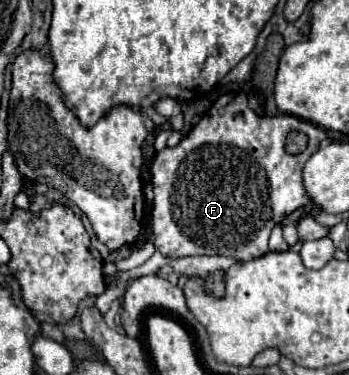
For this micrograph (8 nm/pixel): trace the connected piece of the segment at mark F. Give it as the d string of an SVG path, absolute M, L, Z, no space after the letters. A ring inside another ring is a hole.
M228 93L220 96L214 103L209 112L199 120L199 124L175 146L175 148L165 148L161 150L155 158L153 158L153 164L151 164L151 178L153 178L153 188L155 188L155 200L153 200L153 212L151 212L151 242L157 246L157 250L163 254L163 256L169 256L169 258L181 258L181 256L195 256L195 254L219 254L219 256L231 256L235 258L237 262L243 262L243 260L253 260L253 258L259 258L265 254L265 238L269 242L269 234L273 230L273 226L277 226L285 216L289 216L291 212L295 212L299 206L305 206L309 202L309 196L307 196L307 190L303 186L303 176L301 176L301 170L305 166L305 162L309 160L309 156L319 148L321 140L327 138L325 130L311 124L311 122L305 122L297 116L289 116L289 114L279 114L279 116L273 116L273 118L261 118L257 116L249 106L247 106L247 96L240 93ZM289 132L303 132L307 134L309 138L309 146L301 152L301 154L287 154L285 152L285 138Z

